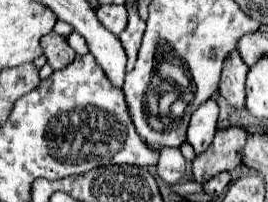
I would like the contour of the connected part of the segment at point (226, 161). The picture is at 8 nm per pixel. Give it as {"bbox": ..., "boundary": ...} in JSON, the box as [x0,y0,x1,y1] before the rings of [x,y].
{"bbox":[192,127,246,183],"boundary":[[[240,127],[218,131],[206,153],[198,155],[192,161],[194,181],[206,183],[208,179],[212,179],[222,171],[232,171],[240,167],[240,153],[244,143],[246,143],[246,131]]]}

